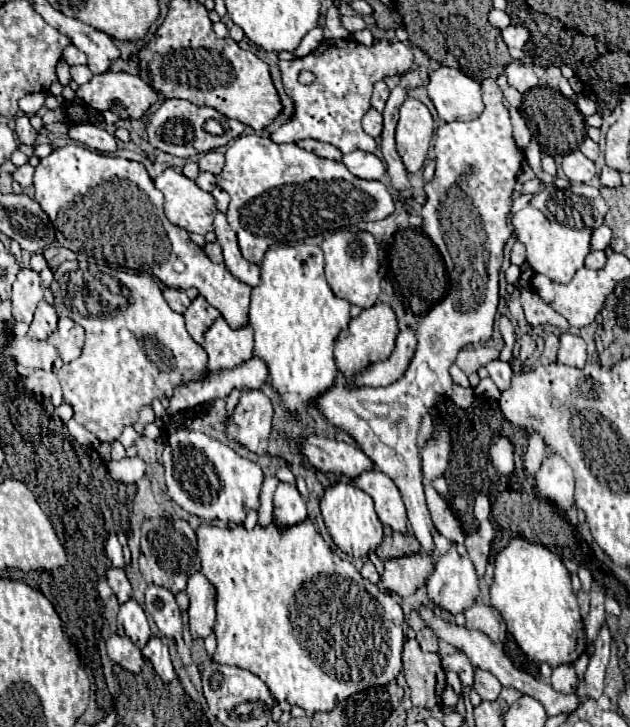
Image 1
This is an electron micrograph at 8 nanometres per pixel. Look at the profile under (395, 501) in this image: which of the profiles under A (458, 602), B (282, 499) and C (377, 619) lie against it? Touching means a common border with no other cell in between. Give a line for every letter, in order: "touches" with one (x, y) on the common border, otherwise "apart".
A: apart
B: apart
C: apart

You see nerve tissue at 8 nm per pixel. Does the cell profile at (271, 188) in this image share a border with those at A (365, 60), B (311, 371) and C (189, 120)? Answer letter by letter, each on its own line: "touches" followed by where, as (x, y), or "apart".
A: touches (279, 143)
B: touches (272, 244)
C: touches (233, 140)

